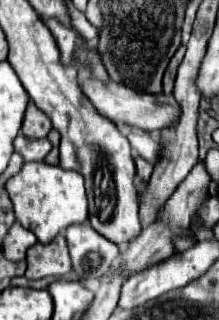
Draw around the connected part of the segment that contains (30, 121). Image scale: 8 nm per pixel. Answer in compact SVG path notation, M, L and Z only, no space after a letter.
M29 102L25 118L23 118L23 128L21 132L29 138L45 138L51 130L51 120L45 112L41 112L33 102Z

